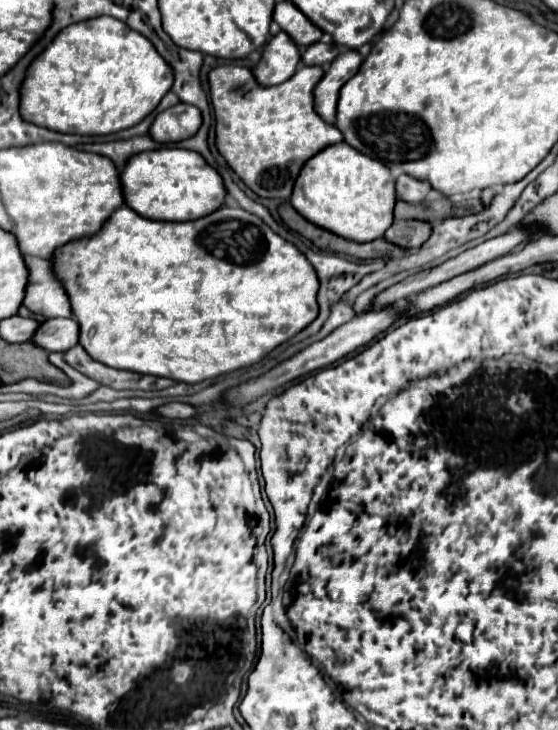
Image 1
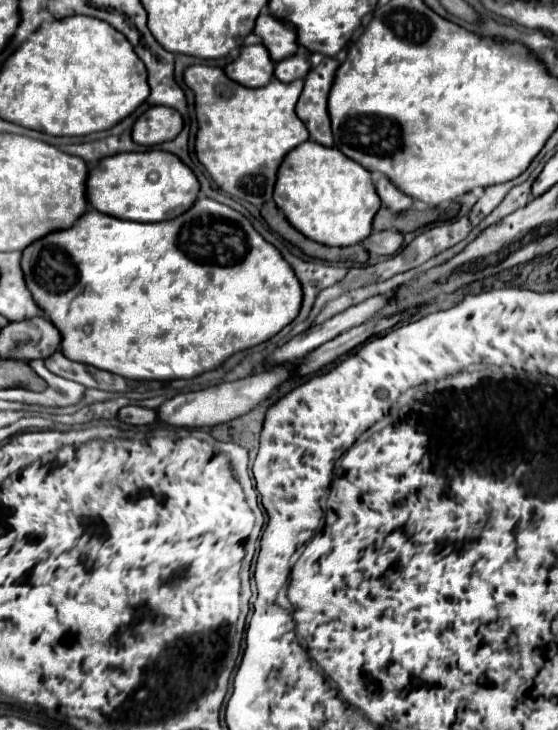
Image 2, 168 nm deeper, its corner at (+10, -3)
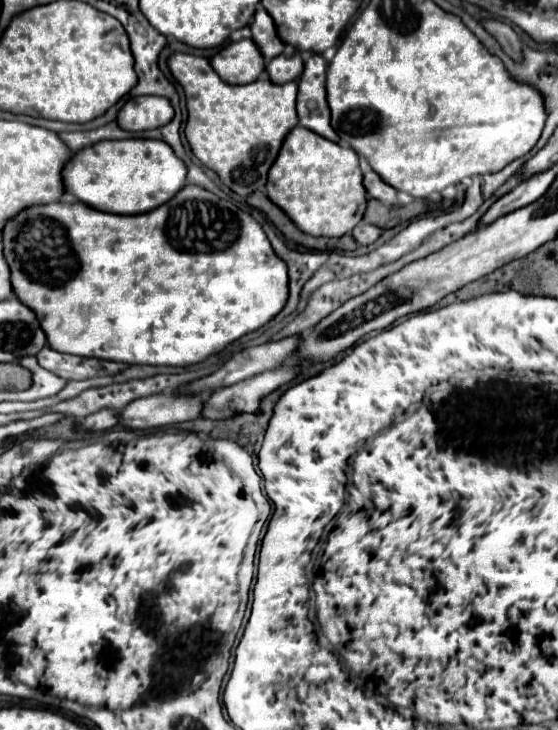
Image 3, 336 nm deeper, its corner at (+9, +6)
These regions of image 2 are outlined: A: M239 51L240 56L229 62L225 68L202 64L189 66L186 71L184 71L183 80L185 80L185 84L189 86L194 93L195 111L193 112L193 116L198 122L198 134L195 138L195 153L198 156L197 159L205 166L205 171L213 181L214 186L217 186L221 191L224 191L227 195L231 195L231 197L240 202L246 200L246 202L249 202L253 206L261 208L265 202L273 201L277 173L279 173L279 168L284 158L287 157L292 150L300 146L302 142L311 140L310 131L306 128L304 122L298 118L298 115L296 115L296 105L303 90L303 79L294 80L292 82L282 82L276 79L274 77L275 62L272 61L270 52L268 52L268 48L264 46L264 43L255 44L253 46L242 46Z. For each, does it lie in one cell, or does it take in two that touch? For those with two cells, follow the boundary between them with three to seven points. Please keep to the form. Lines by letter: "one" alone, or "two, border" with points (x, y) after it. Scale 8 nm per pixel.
A: two, border (223, 68), (232, 79), (247, 87), (260, 87), (273, 76)

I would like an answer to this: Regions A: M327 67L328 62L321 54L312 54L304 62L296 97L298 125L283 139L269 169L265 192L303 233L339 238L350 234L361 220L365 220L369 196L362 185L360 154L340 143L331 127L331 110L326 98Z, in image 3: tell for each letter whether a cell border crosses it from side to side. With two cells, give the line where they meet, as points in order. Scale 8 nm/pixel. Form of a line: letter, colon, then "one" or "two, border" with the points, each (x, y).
A: two, border (298, 124), (319, 134), (339, 143)

